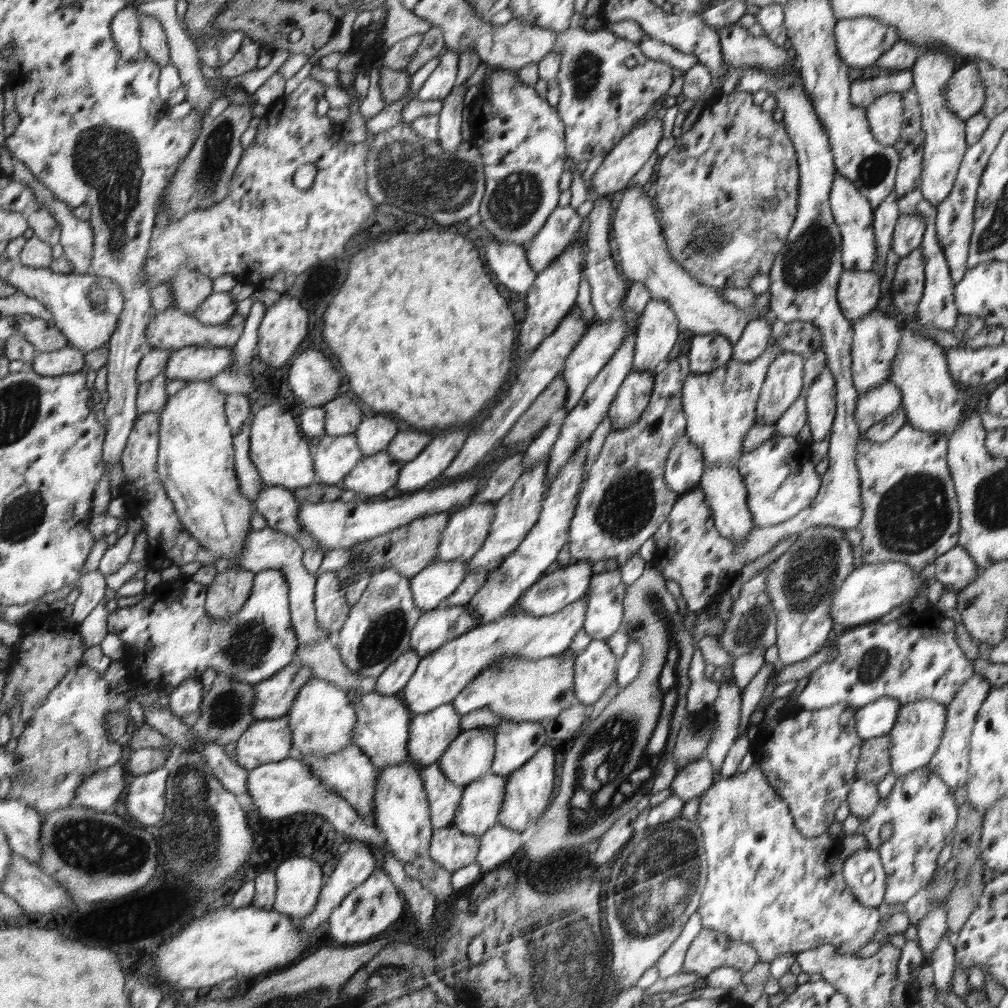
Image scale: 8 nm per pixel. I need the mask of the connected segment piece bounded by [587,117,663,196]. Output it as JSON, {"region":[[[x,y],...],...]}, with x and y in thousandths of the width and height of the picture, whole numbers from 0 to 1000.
{"region":[[[648,116],[647,119],[641,121],[635,127],[630,127],[620,138],[607,147],[607,149],[599,156],[597,163],[591,173],[587,175],[587,179],[583,182],[583,188],[592,190],[593,194],[607,193],[613,188],[617,188],[625,181],[625,179],[632,173],[632,171],[639,165],[643,157],[658,137],[658,119]]]}

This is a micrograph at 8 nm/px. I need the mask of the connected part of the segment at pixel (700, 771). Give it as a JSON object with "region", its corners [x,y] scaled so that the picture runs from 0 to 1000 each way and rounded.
{"region":[[[697,752],[671,766],[667,773],[664,783],[681,797],[688,792],[696,792],[701,787],[707,779],[709,764],[704,754]]]}

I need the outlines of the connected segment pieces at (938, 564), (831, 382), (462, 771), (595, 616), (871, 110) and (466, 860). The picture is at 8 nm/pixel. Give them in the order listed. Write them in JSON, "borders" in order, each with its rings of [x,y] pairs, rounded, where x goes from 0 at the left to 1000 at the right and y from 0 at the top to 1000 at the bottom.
{"borders":[[[[946,542],[926,559],[926,573],[946,585],[948,589],[966,578],[974,565],[960,549],[960,545],[953,542]]],[[[822,365],[816,368],[801,387],[802,419],[806,438],[813,438],[824,431],[829,406],[829,375]]],[[[487,721],[457,725],[435,757],[450,778],[464,780],[488,762],[492,735]]],[[[615,565],[595,567],[589,569],[587,578],[584,581],[583,597],[584,607],[580,615],[578,626],[587,634],[600,635],[609,630],[617,620],[619,590],[621,590],[621,579],[617,577]]],[[[877,93],[859,105],[867,136],[875,144],[886,146],[893,138],[896,125],[895,93]]],[[[450,819],[430,824],[425,849],[442,863],[452,865],[471,854],[476,839],[474,828],[460,827]]]]}

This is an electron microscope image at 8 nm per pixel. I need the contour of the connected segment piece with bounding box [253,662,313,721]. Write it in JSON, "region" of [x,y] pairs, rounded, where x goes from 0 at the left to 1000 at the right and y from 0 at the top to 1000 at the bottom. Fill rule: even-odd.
{"region":[[[296,657],[288,658],[266,675],[253,680],[254,715],[286,710],[296,687],[311,672],[311,663]]]}

